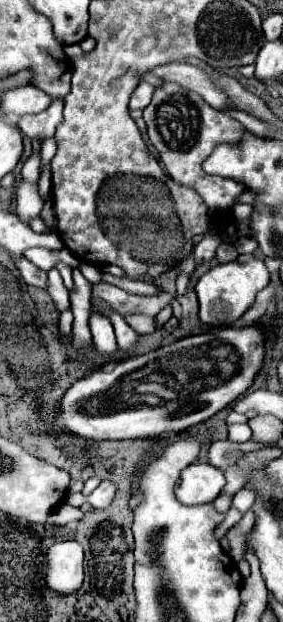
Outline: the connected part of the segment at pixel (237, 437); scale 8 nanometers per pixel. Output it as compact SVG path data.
M236 423L236 425L228 425L228 433L230 433L230 441L236 443L244 443L252 437L252 431L248 427L248 423Z

